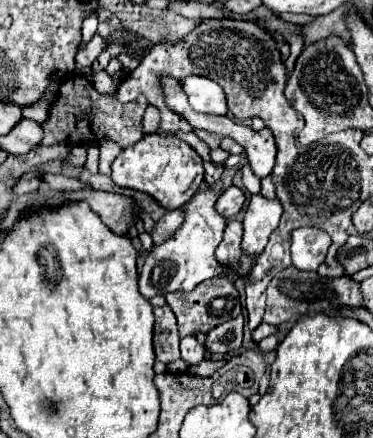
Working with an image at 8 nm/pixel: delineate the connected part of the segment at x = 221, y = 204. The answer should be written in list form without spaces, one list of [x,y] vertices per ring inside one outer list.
[[[230,186],[230,188],[226,188],[220,194],[220,198],[216,200],[214,208],[216,208],[216,212],[220,212],[220,216],[224,216],[226,220],[230,220],[232,216],[236,216],[240,212],[240,208],[244,206],[244,202],[246,202],[244,192],[240,188],[236,188],[236,186]]]

